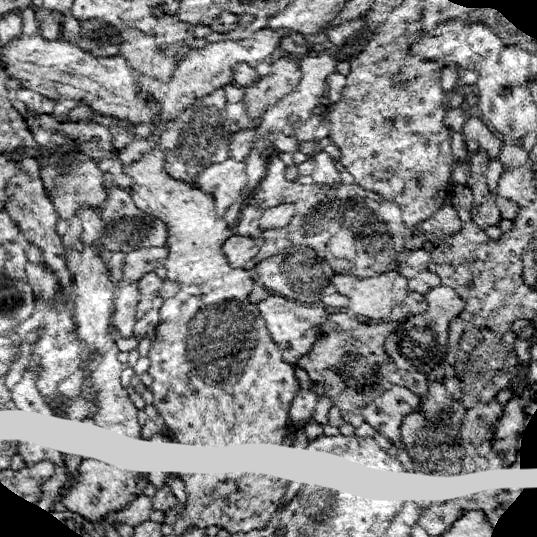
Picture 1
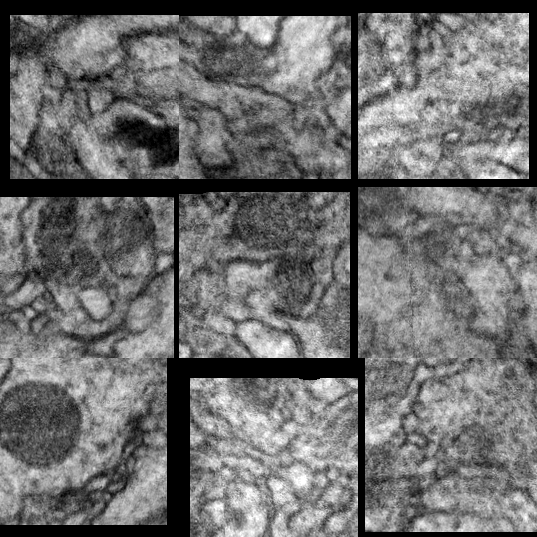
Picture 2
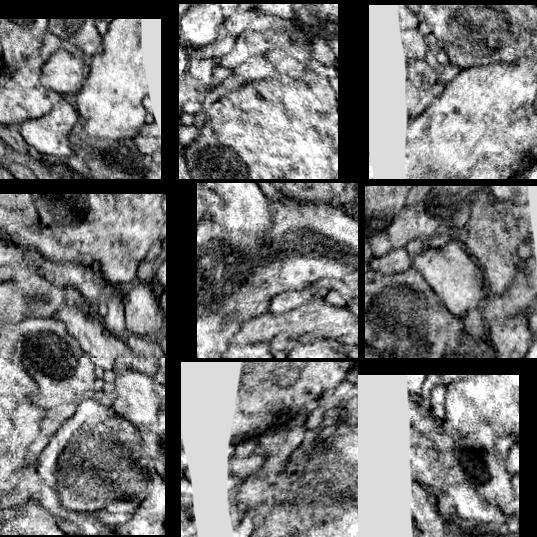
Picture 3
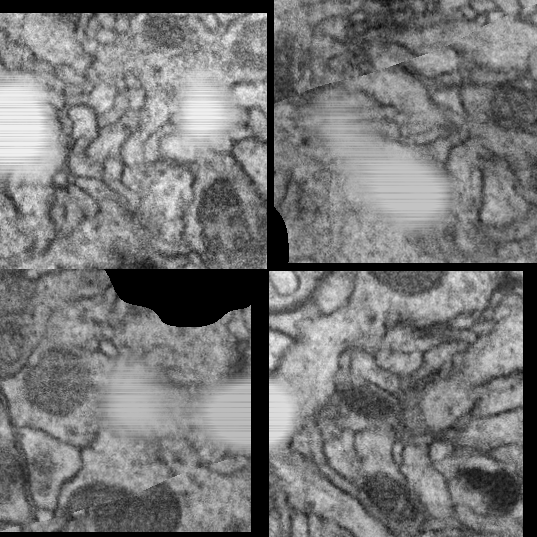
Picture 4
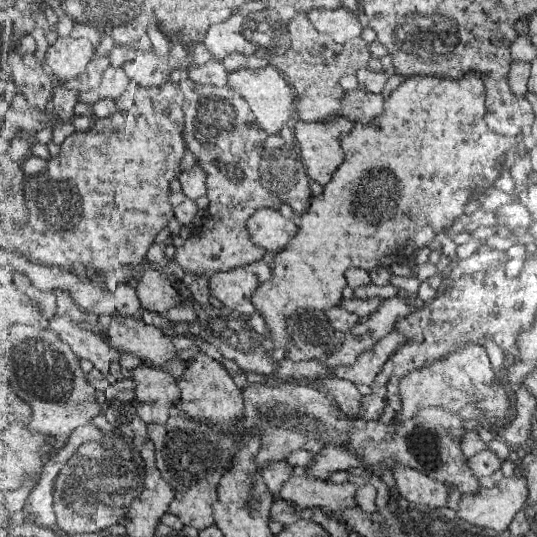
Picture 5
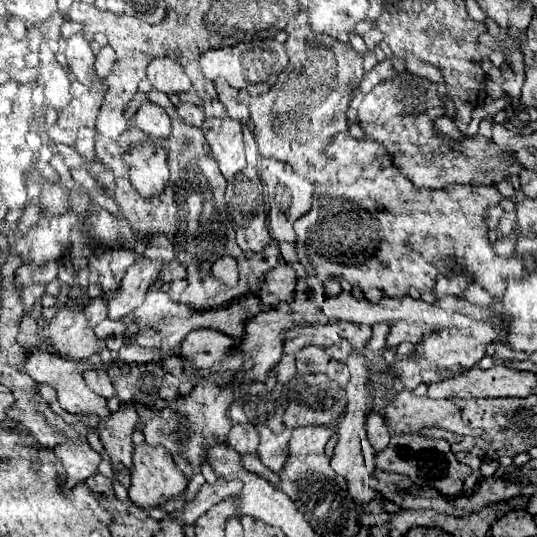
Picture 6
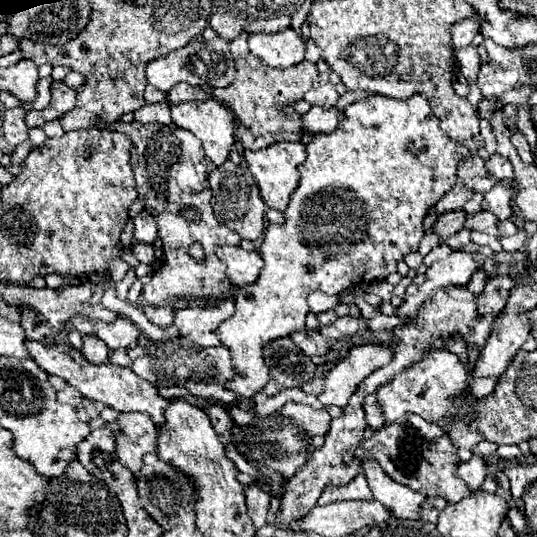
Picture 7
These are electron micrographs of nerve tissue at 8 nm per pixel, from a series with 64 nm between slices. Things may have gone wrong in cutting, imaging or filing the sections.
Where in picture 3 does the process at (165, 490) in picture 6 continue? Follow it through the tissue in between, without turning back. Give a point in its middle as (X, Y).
(136, 400)

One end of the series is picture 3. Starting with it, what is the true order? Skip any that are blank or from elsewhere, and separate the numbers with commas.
3, 5, 7, 1, 2, 4, 6

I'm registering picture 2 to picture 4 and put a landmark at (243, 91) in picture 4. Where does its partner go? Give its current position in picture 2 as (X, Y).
(245, 268)

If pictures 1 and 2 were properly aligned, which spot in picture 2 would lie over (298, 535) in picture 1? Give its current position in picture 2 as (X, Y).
(516, 450)

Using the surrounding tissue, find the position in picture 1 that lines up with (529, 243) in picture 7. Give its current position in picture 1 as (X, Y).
(97, 526)

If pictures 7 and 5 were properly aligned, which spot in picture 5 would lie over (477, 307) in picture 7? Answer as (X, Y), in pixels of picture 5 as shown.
(512, 298)

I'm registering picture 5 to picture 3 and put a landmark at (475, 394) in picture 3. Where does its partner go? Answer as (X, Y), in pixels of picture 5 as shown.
(432, 385)

